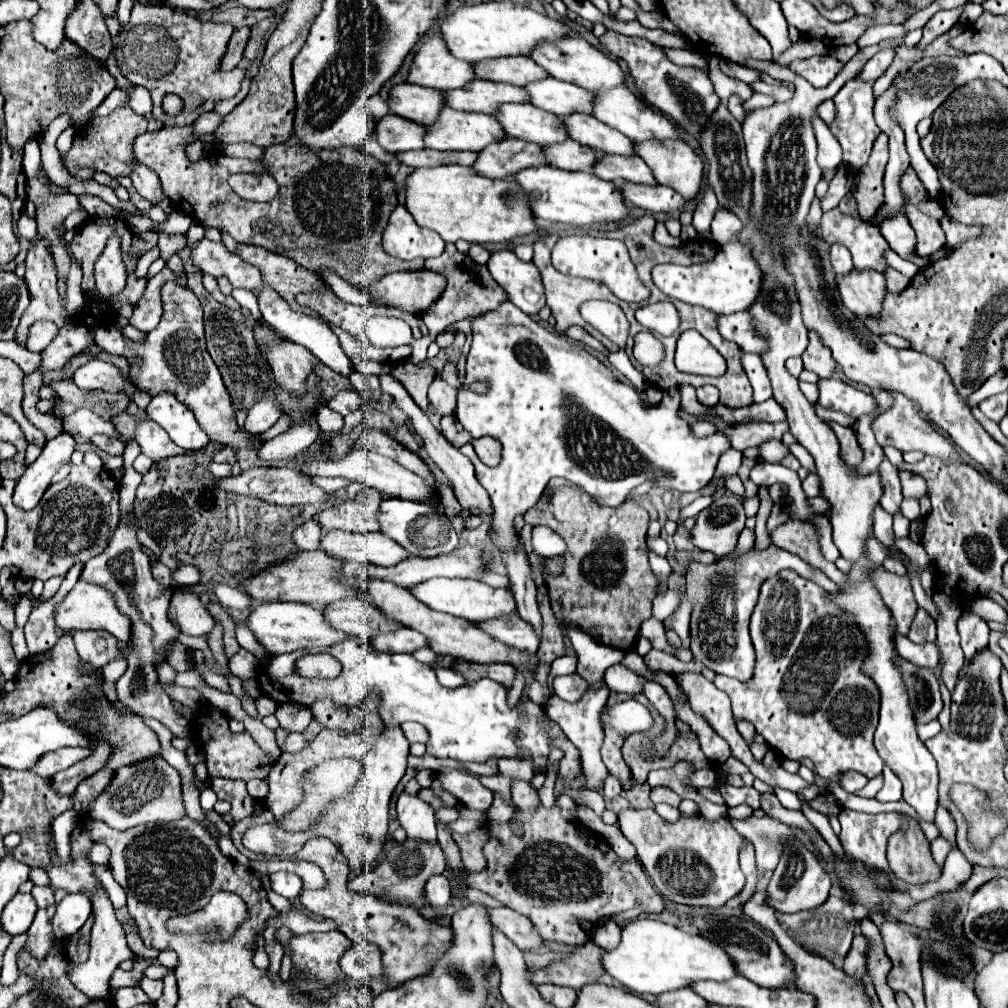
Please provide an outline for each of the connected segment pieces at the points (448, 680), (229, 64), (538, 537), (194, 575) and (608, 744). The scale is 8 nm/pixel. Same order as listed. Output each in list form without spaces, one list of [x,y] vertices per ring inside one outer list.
[[[438,668],[436,676],[438,676],[438,682],[446,688],[458,688],[464,684],[464,678],[458,672],[454,672],[452,668]]]
[[[244,26],[244,28],[238,28],[232,38],[230,38],[230,44],[228,44],[228,50],[222,58],[222,70],[232,70],[236,68],[236,64],[242,60],[242,54],[244,54],[244,48],[248,44],[248,38],[250,38],[250,28]]]
[[[546,526],[533,529],[532,544],[534,552],[544,558],[558,556],[558,554],[562,554],[566,550],[564,540]]]
[[[186,565],[172,571],[172,584],[177,587],[180,585],[196,585],[200,583],[200,571],[194,566]]]
[[[604,726],[604,746],[602,746],[604,764],[608,766],[608,770],[614,776],[618,776],[618,780],[622,782],[622,788],[628,790],[630,788],[630,784],[628,784],[630,782],[630,770],[628,770],[628,766],[622,760],[620,748],[622,748],[622,736],[616,734],[614,728]]]

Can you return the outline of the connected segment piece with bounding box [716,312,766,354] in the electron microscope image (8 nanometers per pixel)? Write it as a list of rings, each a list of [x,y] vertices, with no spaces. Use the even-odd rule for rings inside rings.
[[[738,312],[738,314],[730,314],[730,316],[718,316],[718,332],[724,340],[732,340],[736,342],[742,350],[746,352],[764,352],[766,350],[766,340],[760,338],[750,322],[750,314],[748,312]]]

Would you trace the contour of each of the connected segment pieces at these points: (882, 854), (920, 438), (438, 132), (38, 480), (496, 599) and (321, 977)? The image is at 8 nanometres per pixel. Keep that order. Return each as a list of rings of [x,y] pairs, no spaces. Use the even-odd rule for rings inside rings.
[[[842,808],[838,814],[838,820],[842,824],[840,842],[844,850],[854,858],[866,864],[870,870],[884,870],[890,874],[890,866],[886,860],[886,844],[888,838],[898,832],[898,826],[902,824],[902,814],[898,812],[882,812],[882,814],[866,814],[866,812],[854,812],[848,808]]]
[[[894,392],[894,398],[896,398],[894,406],[892,406],[886,414],[878,416],[878,418],[872,422],[874,436],[876,436],[876,440],[878,440],[878,444],[880,444],[882,448],[894,446],[894,448],[898,448],[900,452],[906,452],[906,450],[922,450],[922,452],[932,454],[932,456],[940,456],[940,458],[946,458],[946,460],[948,460],[948,458],[956,458],[956,460],[964,462],[964,460],[958,456],[958,452],[954,450],[952,442],[946,440],[940,432],[936,432],[936,430],[932,428],[932,422],[924,420],[924,418],[918,414],[918,410],[914,408],[914,402],[912,402],[912,400],[908,400],[906,396],[898,394],[898,392]]]
[[[444,106],[438,118],[424,126],[426,148],[480,152],[486,144],[506,138],[500,124],[490,114],[458,112]]]
[[[62,432],[56,438],[48,440],[42,454],[36,458],[34,464],[28,466],[24,476],[18,480],[14,488],[14,504],[22,510],[36,508],[42,494],[50,486],[52,476],[58,472],[62,464],[70,460],[72,452],[74,452],[74,438],[68,432]]]
[[[434,578],[434,580],[426,580],[422,584],[416,584],[410,588],[412,596],[416,600],[420,600],[422,604],[426,604],[432,610],[438,612],[446,612],[470,622],[480,622],[480,620],[488,620],[488,618],[496,618],[502,614],[510,614],[516,610],[516,602],[514,596],[508,588],[492,588],[488,584],[482,584],[478,580],[446,580],[446,578]]]
[[[312,932],[292,936],[288,948],[296,970],[316,978],[320,986],[326,986],[344,978],[338,960],[342,952],[350,948],[350,944],[352,942],[342,932]]]

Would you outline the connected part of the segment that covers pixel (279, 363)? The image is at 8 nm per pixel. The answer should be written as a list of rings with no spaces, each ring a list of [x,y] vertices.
[[[260,319],[254,327],[256,346],[266,356],[276,380],[294,394],[304,394],[304,382],[314,372],[317,358],[300,344],[280,339],[264,321]]]

